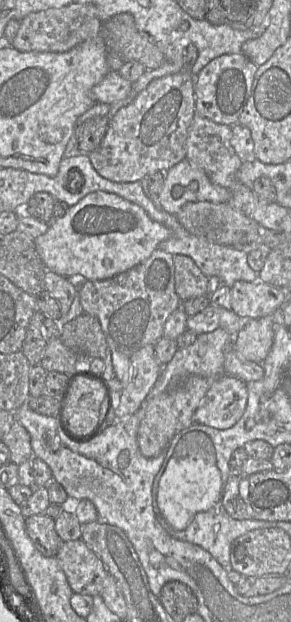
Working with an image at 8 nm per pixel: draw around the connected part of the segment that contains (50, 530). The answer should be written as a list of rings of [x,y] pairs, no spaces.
[[[45,514],[26,518],[26,531],[35,547],[46,557],[56,557],[64,543],[55,529],[55,520]]]

